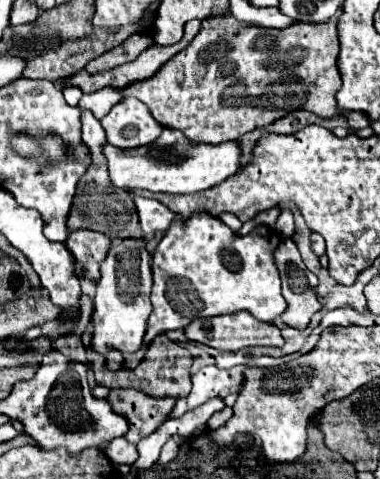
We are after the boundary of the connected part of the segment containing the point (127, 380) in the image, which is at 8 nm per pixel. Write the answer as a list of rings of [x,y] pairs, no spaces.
[[[90,327],[86,329],[86,333],[82,335],[86,353],[92,361],[92,371],[96,375],[96,383],[104,385],[108,389],[138,389],[146,395],[152,397],[174,397],[180,399],[182,395],[186,395],[186,391],[190,391],[190,367],[192,367],[192,357],[188,353],[186,347],[182,347],[180,343],[170,341],[166,335],[158,335],[158,339],[154,339],[148,347],[148,355],[146,359],[134,369],[120,369],[120,371],[108,371],[104,367],[104,357],[98,355],[94,349],[90,349]]]

